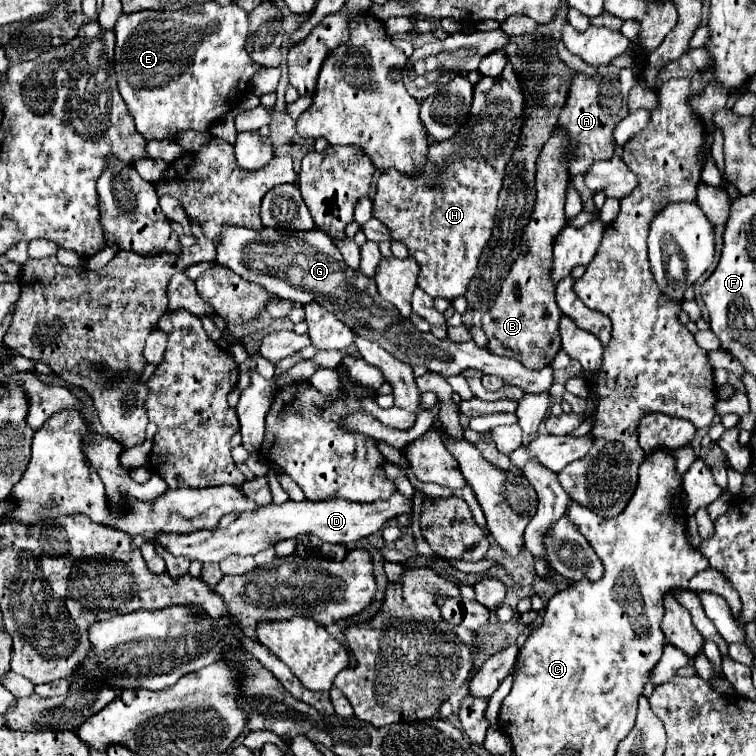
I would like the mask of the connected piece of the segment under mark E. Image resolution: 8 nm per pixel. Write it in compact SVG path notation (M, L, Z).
M207 2L193 4L191 8L177 12L143 10L119 16L115 24L115 72L119 92L135 118L137 132L147 140L169 140L173 134L183 130L205 132L217 118L235 110L251 76L259 70L245 50L247 32L247 14L237 4L219 6L215 2Z

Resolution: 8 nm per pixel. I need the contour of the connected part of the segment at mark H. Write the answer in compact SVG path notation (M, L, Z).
M507 64L505 72L501 72L501 76L497 78L481 78L473 94L475 98L469 110L469 120L459 128L453 140L429 146L423 172L413 178L401 176L401 172L397 172L395 168L381 172L377 180L377 194L373 198L373 216L387 226L391 242L403 242L409 254L417 260L417 286L423 288L431 298L453 300L465 294L471 278L475 276L479 256L491 238L491 230L495 224L495 206L499 190L503 186L505 166L509 162L509 156L513 154L513 148L517 148L521 140L525 96L521 92L521 80L517 80L517 72L513 72L511 64Z

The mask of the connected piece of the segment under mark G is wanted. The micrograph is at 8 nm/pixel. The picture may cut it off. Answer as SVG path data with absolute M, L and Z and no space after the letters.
M225 226L221 238L217 240L217 262L237 272L245 280L261 284L267 292L283 300L297 304L317 300L355 334L379 342L379 346L409 366L425 366L427 370L439 372L441 376L455 376L465 368L477 368L483 374L495 374L503 378L507 384L517 386L527 394L541 394L551 388L553 370L549 366L541 370L529 370L513 358L501 358L491 354L487 348L475 346L475 342L453 344L449 340L435 338L431 332L417 332L409 318L403 318L397 308L393 308L393 304L381 298L373 278L363 276L361 272L343 264L335 244L319 228L309 232L279 232L275 228L251 230Z

